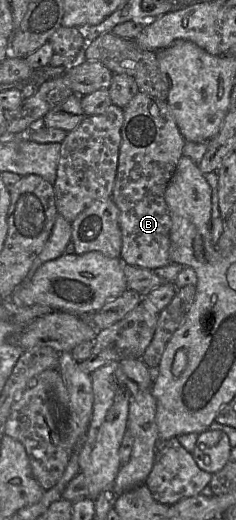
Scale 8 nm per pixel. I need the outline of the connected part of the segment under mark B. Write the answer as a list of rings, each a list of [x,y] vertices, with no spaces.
[[[141,92],[124,108],[121,137],[117,174],[111,196],[120,211],[121,258],[127,264],[154,270],[171,264],[171,218],[165,192],[183,155],[186,140],[166,101]]]

